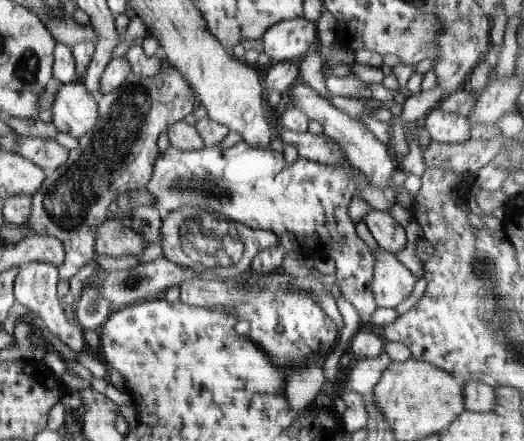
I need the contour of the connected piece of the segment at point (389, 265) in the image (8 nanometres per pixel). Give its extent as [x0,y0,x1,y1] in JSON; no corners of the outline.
[372,247,417,309]

